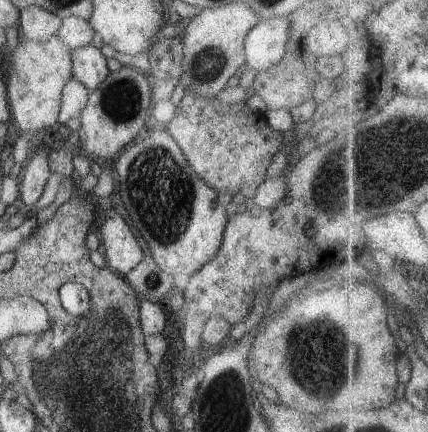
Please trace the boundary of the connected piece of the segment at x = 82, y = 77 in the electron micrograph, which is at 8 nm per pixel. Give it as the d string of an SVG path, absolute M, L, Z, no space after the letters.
M91 44L71 49L70 60L72 76L89 91L110 74L103 54Z

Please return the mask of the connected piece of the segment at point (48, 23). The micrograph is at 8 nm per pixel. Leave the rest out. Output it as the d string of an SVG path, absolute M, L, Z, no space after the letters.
M28 6L19 12L20 37L31 41L45 41L56 35L62 20L37 6Z

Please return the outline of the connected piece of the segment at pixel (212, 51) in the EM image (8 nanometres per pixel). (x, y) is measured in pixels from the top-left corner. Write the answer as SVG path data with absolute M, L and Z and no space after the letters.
M239 2L217 10L201 9L180 34L182 64L177 83L183 87L184 92L192 91L197 97L208 98L215 97L225 89L235 71L246 63L244 37L258 22L258 17Z

